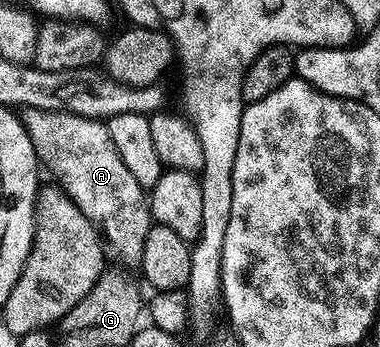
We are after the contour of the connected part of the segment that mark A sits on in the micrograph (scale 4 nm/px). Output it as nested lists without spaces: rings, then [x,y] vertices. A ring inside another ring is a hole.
[[[26,108],[20,114],[22,125],[29,133],[31,143],[37,152],[37,160],[58,177],[60,188],[87,215],[87,219],[97,226],[108,252],[118,261],[118,266],[140,266],[143,259],[143,243],[147,243],[147,231],[151,224],[149,199],[146,190],[135,183],[131,171],[127,171],[123,159],[119,159],[119,151],[115,151],[115,143],[109,134],[109,126],[104,120],[95,117],[80,117],[75,113],[66,113],[59,109]]]

